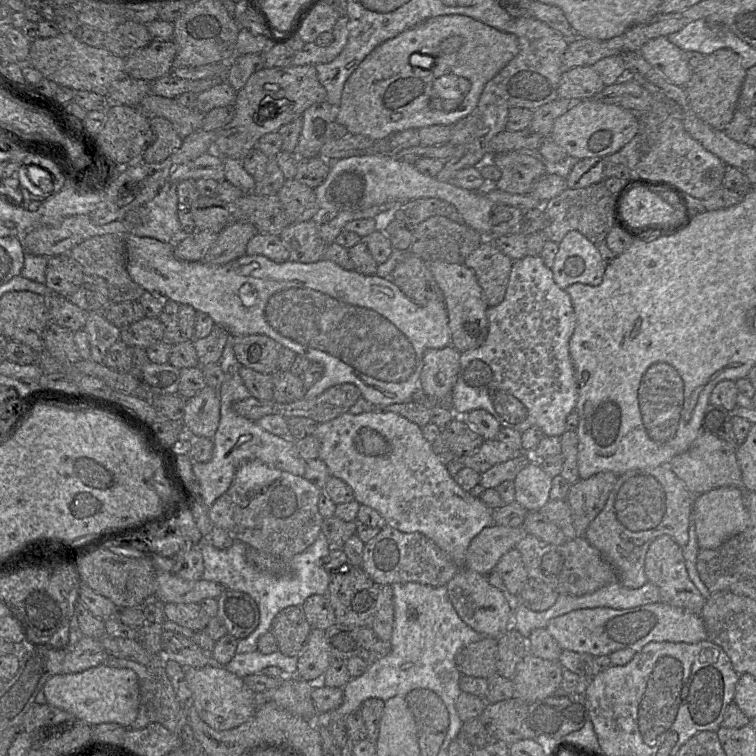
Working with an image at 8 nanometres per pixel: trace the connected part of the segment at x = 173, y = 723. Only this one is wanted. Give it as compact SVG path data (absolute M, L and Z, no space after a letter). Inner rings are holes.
M108 657L104 664L116 668L131 669L139 678L139 713L130 728L140 730L151 723L159 723L172 733L178 734L180 737L180 731L182 727L188 724L187 710L185 710L179 702L162 662L156 661L154 664L141 665L138 662L128 659Z

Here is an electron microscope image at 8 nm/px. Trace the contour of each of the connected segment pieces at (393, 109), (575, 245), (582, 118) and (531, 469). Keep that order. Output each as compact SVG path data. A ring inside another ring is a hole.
M451 14L429 18L381 43L364 58L343 86L336 121L344 125L350 134L373 139L384 139L411 128L437 124L452 126L476 112L485 85L518 52L518 40L514 34L500 31L472 17Z
M573 230L559 243L551 270L555 283L565 290L574 283L599 285L606 266L595 244Z
M585 99L572 106L553 125L549 138L561 146L568 156L578 160L604 158L629 143L639 132L637 113L616 104Z
M531 460L514 479L515 501L528 511L540 511L550 500L552 479L537 460Z

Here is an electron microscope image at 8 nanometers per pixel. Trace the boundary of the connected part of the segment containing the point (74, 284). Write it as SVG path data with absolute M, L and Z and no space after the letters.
M70 254L48 259L45 284L52 294L69 298L81 287L86 277L83 267Z

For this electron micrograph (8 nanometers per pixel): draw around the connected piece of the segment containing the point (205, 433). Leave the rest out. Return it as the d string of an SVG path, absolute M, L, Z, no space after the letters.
M205 386L190 399L185 399L182 424L188 435L213 438L220 421L220 398L218 389Z

